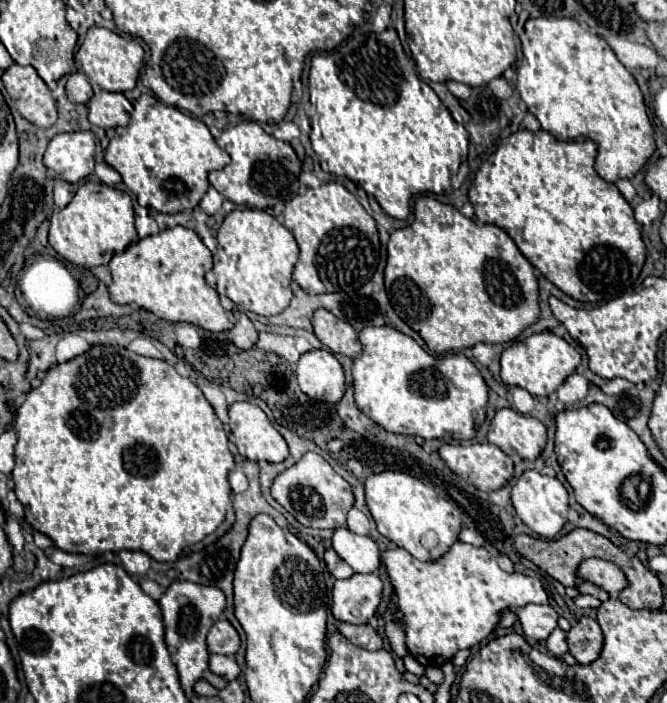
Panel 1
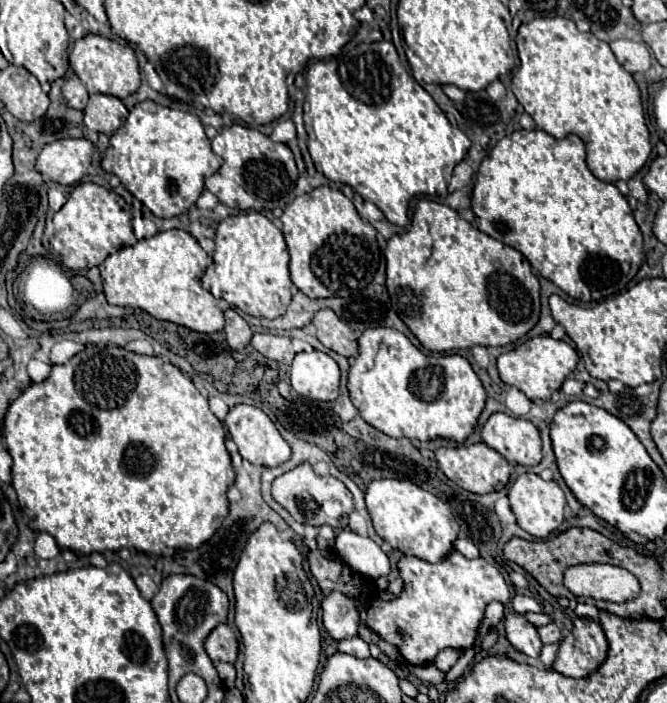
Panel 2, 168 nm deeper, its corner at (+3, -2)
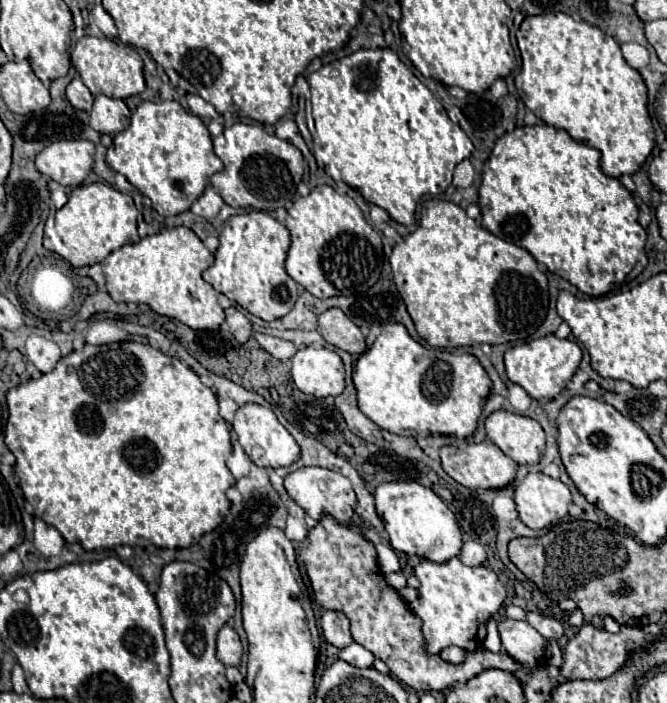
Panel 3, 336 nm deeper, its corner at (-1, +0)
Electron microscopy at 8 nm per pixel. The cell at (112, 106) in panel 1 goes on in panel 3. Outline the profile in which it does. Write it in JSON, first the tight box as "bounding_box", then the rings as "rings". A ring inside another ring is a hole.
{"bounding_box":[90,95,130,135],"rings":[[[98,95],[90,111],[90,127],[98,133],[116,135],[130,125],[130,109],[122,99]]]}

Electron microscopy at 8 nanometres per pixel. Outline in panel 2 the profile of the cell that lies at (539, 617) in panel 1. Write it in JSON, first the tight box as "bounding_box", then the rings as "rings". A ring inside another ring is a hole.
{"bounding_box":[504,613,542,657],"rings":[[[510,613],[504,621],[506,637],[512,643],[512,647],[528,657],[538,657],[542,649],[542,641],[538,637],[538,631],[534,625],[530,625],[522,615]]]}

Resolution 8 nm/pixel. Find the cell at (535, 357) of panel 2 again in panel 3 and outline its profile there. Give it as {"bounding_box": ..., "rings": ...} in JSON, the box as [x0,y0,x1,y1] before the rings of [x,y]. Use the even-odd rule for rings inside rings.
{"bounding_box":[504,335,582,399],"rings":[[[546,335],[530,343],[520,343],[504,353],[508,379],[520,385],[532,399],[554,399],[576,373],[580,359],[582,349],[576,345],[576,341],[558,339],[556,335]]]}

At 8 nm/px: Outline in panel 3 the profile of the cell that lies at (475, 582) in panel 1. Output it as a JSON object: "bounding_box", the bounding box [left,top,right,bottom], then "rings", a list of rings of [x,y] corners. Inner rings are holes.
{"bounding_box":[408,557,508,653],"rings":[[[458,557],[446,563],[432,563],[422,559],[414,567],[414,575],[420,581],[420,595],[416,601],[408,603],[408,607],[424,623],[422,633],[426,637],[426,653],[440,653],[448,645],[458,645],[466,651],[476,651],[482,631],[486,635],[486,621],[494,613],[498,613],[508,595],[506,585],[498,579],[498,575],[486,565],[468,567]]]}

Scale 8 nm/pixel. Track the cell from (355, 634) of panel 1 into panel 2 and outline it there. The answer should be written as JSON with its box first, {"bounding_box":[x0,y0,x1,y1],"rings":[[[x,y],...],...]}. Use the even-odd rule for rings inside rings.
{"bounding_box":[338,637,370,659],"rings":[[[352,637],[346,641],[338,643],[338,651],[346,653],[346,655],[354,655],[358,659],[368,659],[370,651],[368,651],[368,643],[364,643],[360,637]]]}

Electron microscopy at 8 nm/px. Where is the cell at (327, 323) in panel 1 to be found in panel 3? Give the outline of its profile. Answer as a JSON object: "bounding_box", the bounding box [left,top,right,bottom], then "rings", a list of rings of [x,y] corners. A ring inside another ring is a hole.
{"bounding_box":[318,309,366,355],"rings":[[[328,309],[318,317],[318,331],[330,345],[352,355],[360,355],[366,349],[364,335],[340,309]]]}

